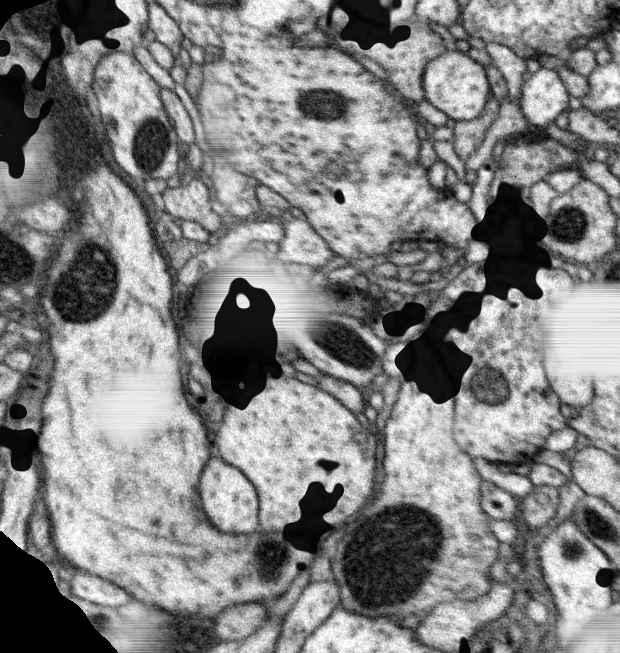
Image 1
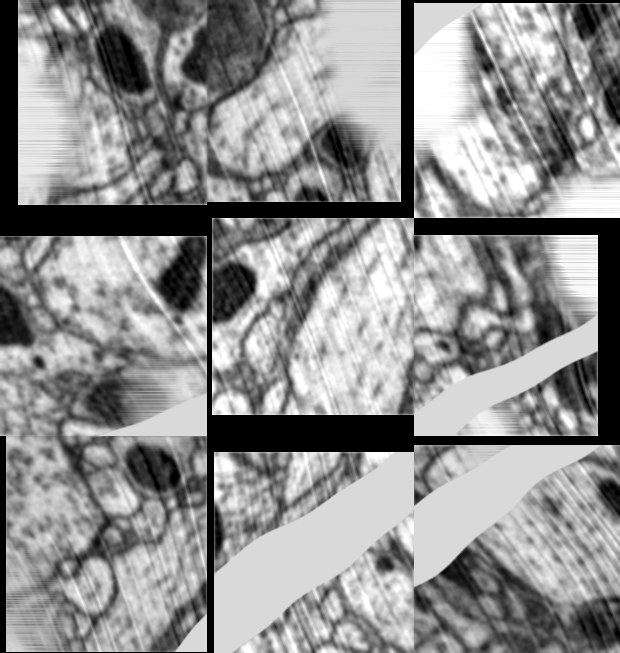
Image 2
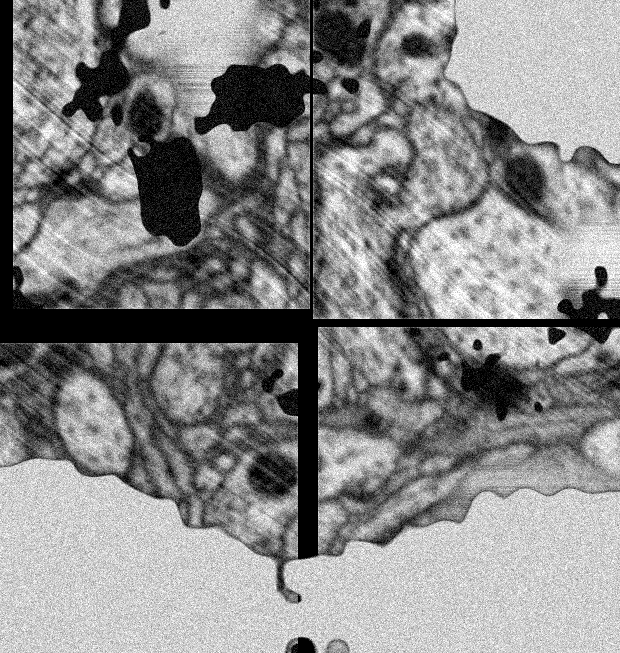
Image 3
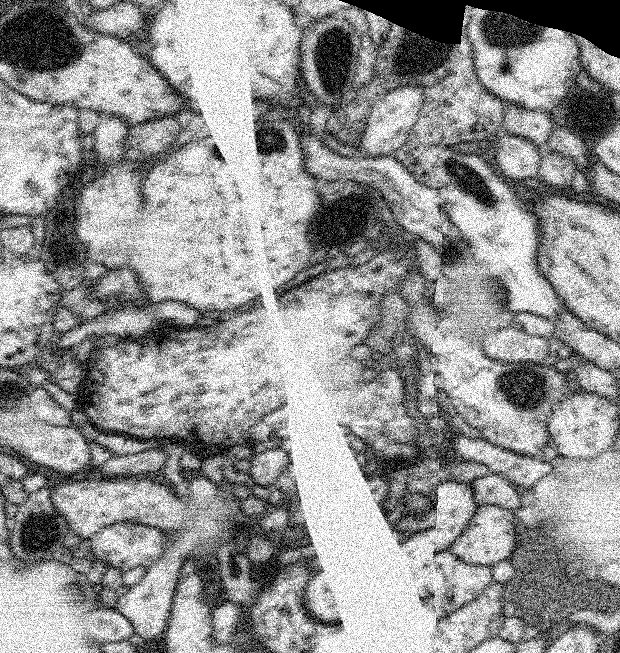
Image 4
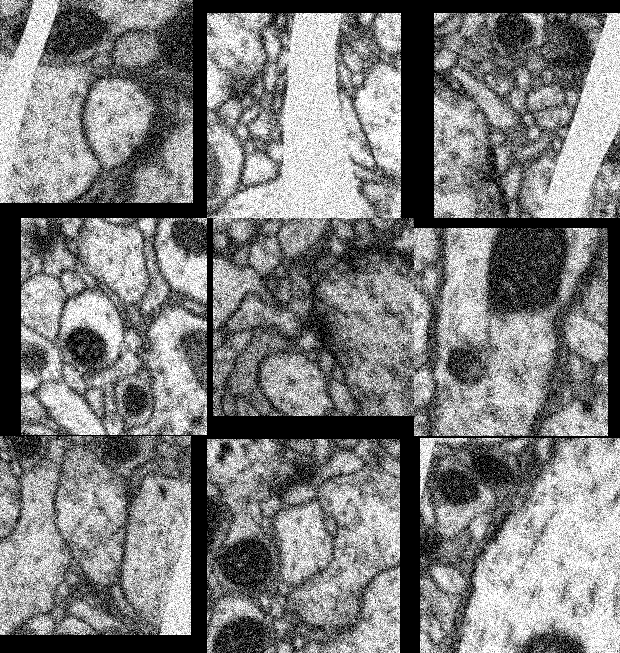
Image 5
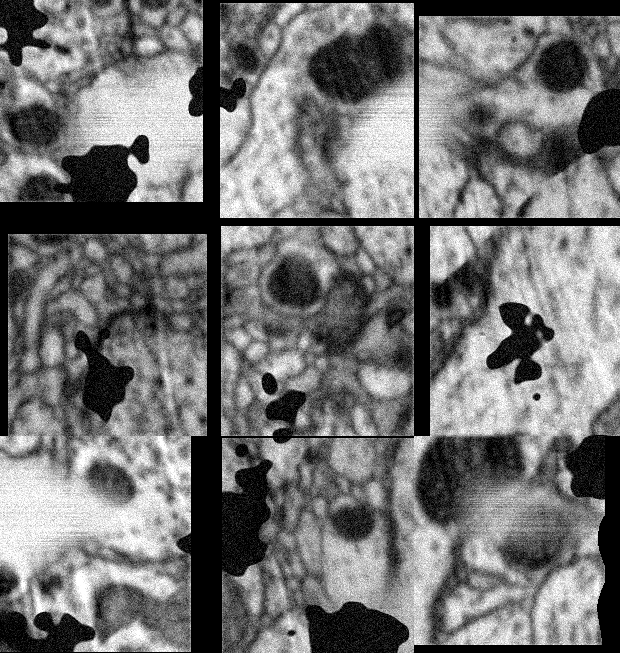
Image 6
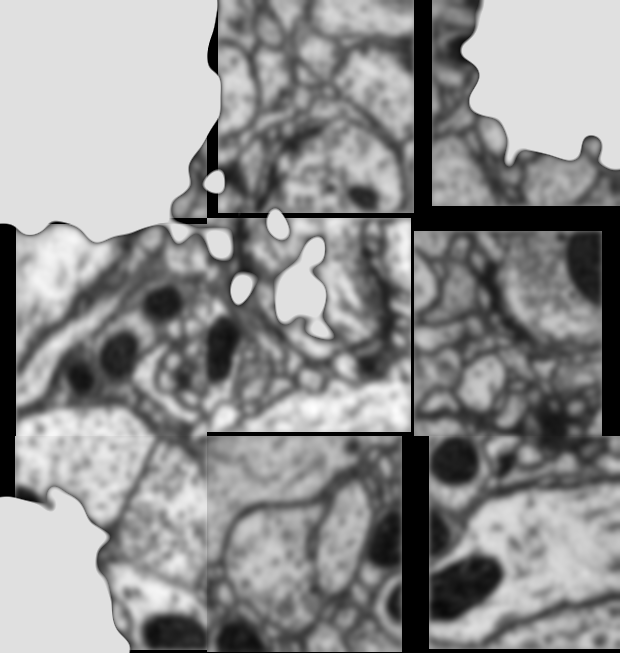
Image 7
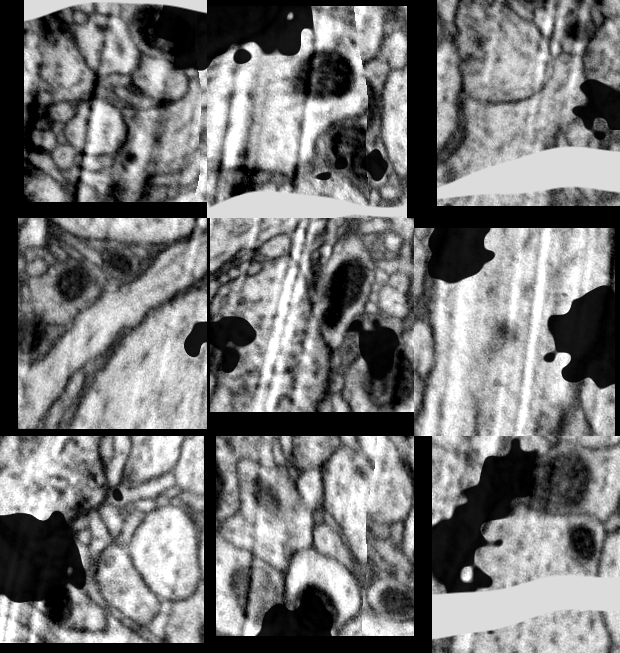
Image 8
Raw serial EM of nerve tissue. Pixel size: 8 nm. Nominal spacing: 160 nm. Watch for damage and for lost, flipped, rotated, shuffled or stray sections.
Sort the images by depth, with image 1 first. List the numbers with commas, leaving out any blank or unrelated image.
1, 6, 5, 7, 8, 2, 3, 4

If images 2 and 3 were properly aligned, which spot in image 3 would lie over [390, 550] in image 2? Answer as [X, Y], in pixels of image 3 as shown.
[32, 420]

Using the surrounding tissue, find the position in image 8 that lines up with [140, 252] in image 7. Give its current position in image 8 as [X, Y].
[65, 390]

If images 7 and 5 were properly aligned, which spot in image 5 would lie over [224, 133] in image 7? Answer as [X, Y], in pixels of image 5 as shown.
[372, 79]

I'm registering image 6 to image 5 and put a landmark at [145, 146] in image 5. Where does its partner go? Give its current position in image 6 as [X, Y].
[538, 210]

